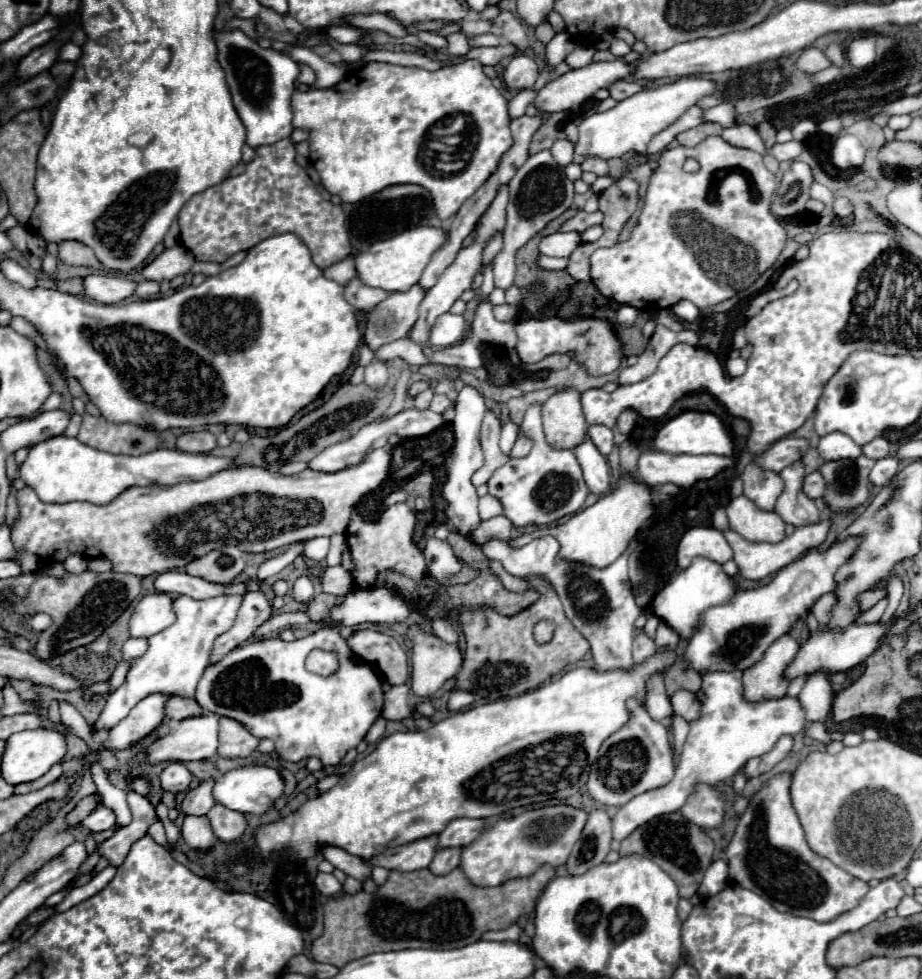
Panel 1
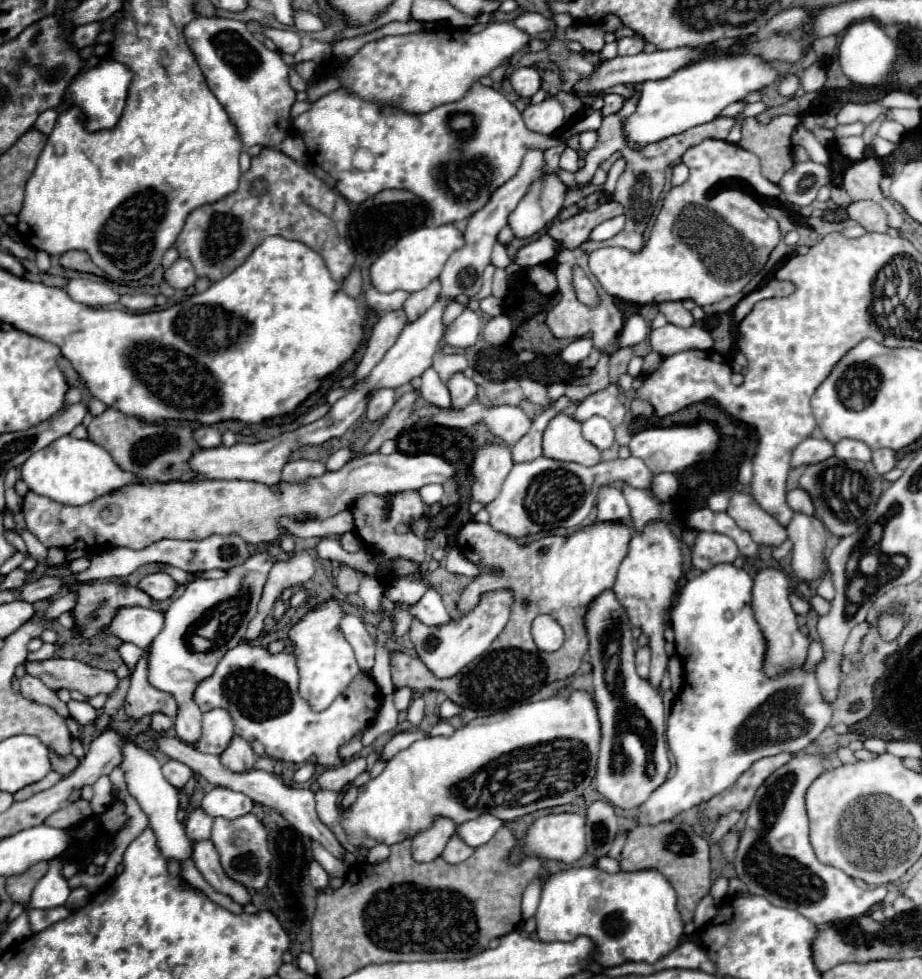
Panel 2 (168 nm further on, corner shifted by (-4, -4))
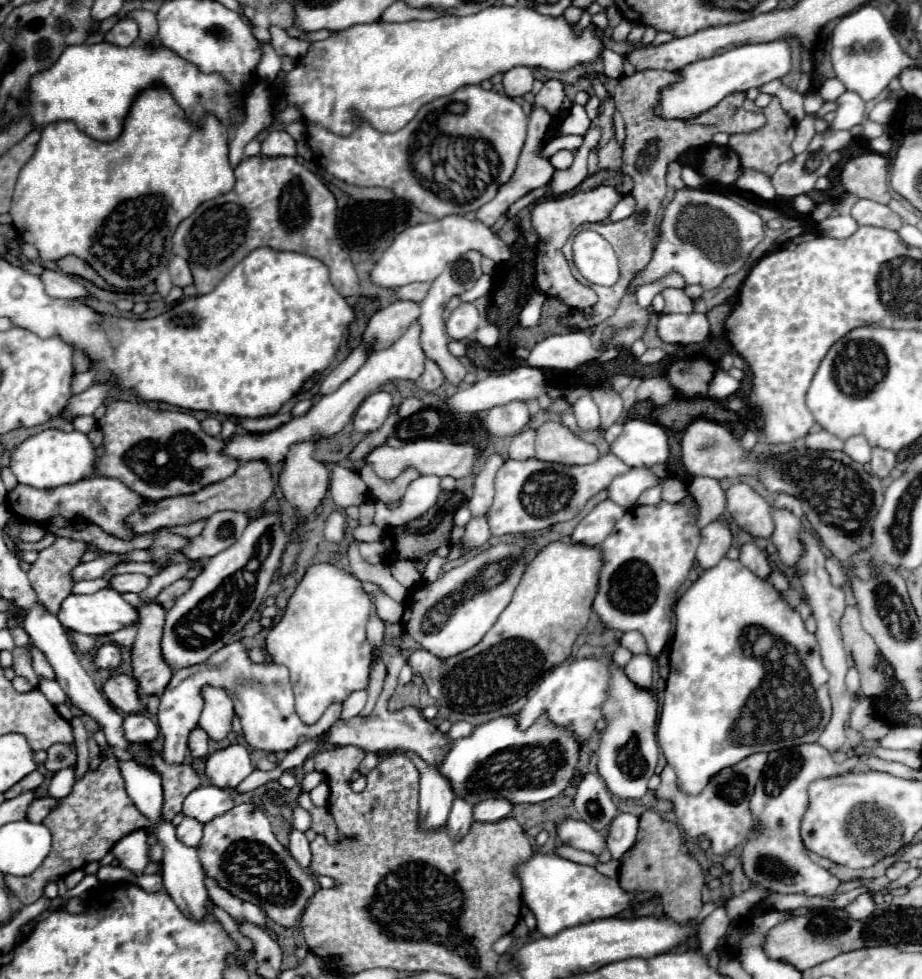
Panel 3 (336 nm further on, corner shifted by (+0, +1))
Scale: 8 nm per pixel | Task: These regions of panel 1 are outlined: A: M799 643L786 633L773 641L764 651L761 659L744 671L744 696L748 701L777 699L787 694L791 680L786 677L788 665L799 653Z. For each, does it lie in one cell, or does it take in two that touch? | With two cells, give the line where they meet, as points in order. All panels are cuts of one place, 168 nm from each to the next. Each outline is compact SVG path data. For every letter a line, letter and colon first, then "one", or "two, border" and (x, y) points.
A: one

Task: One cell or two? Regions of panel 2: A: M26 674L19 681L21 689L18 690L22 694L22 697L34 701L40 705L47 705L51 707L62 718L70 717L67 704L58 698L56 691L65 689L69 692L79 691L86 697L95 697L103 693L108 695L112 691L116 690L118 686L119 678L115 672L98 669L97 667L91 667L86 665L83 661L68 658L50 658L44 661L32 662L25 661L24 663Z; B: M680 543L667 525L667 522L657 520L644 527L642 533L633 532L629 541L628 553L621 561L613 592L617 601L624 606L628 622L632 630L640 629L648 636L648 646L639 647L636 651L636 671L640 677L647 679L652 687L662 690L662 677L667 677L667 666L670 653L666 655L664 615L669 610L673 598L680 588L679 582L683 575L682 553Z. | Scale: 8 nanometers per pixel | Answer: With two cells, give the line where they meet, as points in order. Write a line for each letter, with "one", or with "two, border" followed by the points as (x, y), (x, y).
A: two, border (26, 674), (36, 676), (54, 692)
B: two, border (648, 646), (650, 666), (647, 678)

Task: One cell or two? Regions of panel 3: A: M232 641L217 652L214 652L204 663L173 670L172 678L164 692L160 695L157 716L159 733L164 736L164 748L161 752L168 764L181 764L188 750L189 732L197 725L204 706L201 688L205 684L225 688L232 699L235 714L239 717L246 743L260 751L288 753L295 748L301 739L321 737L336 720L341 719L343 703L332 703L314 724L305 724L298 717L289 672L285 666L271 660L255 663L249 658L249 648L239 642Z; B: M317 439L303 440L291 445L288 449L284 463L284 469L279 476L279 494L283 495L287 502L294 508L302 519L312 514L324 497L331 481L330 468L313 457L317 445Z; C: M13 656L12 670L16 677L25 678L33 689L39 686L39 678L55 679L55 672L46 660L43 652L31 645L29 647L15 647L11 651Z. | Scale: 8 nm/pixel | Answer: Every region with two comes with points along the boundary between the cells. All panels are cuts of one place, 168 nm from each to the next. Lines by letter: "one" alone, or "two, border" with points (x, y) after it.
A: one
B: one
C: two, border (29, 647), (28, 652), (31, 655), (31, 663), (39, 677)

